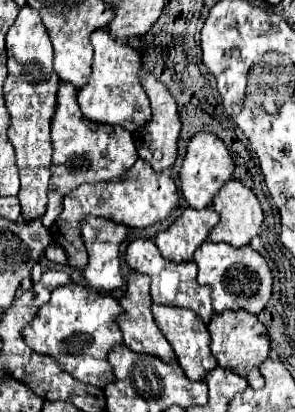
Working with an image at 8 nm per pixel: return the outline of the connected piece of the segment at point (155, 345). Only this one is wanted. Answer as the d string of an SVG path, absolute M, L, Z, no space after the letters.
M131 271L127 275L127 289L125 289L125 295L119 299L119 305L123 307L123 313L117 315L115 323L119 325L121 333L123 333L123 341L125 345L131 349L131 351L137 351L137 353L149 353L149 355L157 355L161 359L175 359L175 353L171 349L171 345L167 343L167 339L163 337L163 333L159 331L157 323L153 321L153 315L151 315L151 297L149 297L149 277L145 277L143 273L139 271Z

